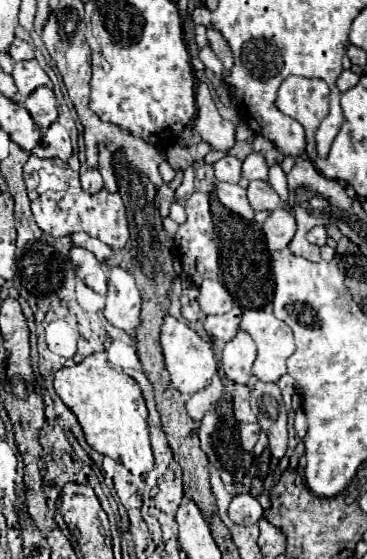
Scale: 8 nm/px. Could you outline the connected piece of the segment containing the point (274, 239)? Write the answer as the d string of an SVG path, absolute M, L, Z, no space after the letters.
M278 207L268 215L268 219L262 225L262 231L266 235L268 249L270 251L280 251L280 249L288 247L288 243L292 241L294 233L296 233L294 215L288 209Z

